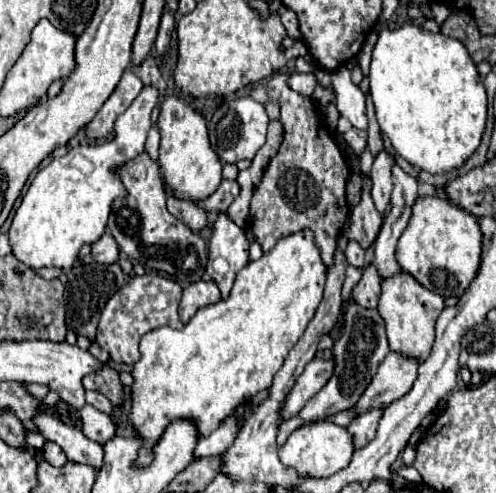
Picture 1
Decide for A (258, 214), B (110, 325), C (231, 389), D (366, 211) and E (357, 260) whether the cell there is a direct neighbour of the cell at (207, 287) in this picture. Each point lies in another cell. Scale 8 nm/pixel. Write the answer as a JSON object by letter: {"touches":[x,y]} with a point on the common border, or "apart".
{"A":"apart","B":{"touches":[178,307]},"C":{"touches":[202,307]},"D":"apart","E":"apart"}

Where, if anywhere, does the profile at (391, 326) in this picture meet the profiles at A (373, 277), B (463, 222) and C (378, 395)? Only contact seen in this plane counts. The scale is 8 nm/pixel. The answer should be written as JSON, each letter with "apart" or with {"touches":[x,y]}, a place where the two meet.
{"A":{"touches":[380,293]},"B":{"touches":[422,284]},"C":{"touches":[405,354]}}

